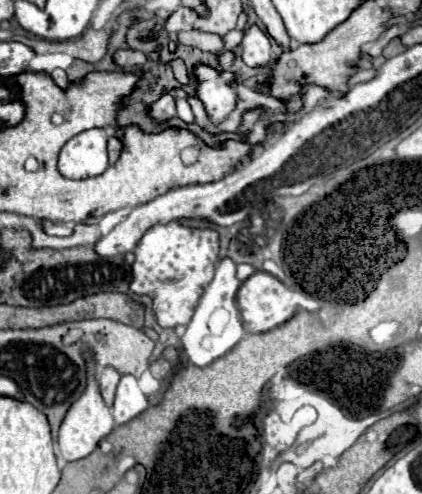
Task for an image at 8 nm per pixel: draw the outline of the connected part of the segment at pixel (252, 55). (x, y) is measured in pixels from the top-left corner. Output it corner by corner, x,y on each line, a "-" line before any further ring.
248,24
248,28
242,30
242,60
246,66
266,66
272,60
270,52
270,38
264,30
260,30
256,24

